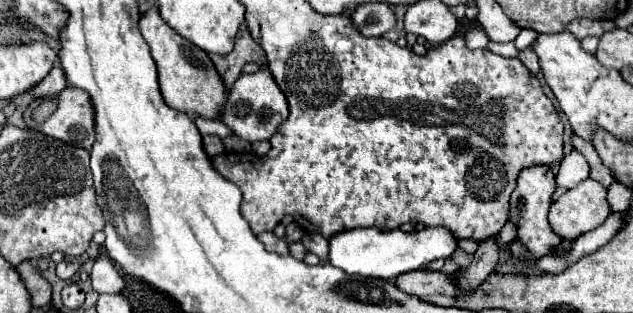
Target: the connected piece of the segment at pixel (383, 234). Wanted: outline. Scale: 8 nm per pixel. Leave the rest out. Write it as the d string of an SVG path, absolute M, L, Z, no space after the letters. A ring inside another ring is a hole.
M358 227L350 231L342 231L330 239L330 263L342 269L348 275L362 275L362 277L382 277L390 279L414 269L422 269L430 261L450 257L458 247L456 237L438 227L424 227L422 231L402 231L402 229L378 229L378 227Z

